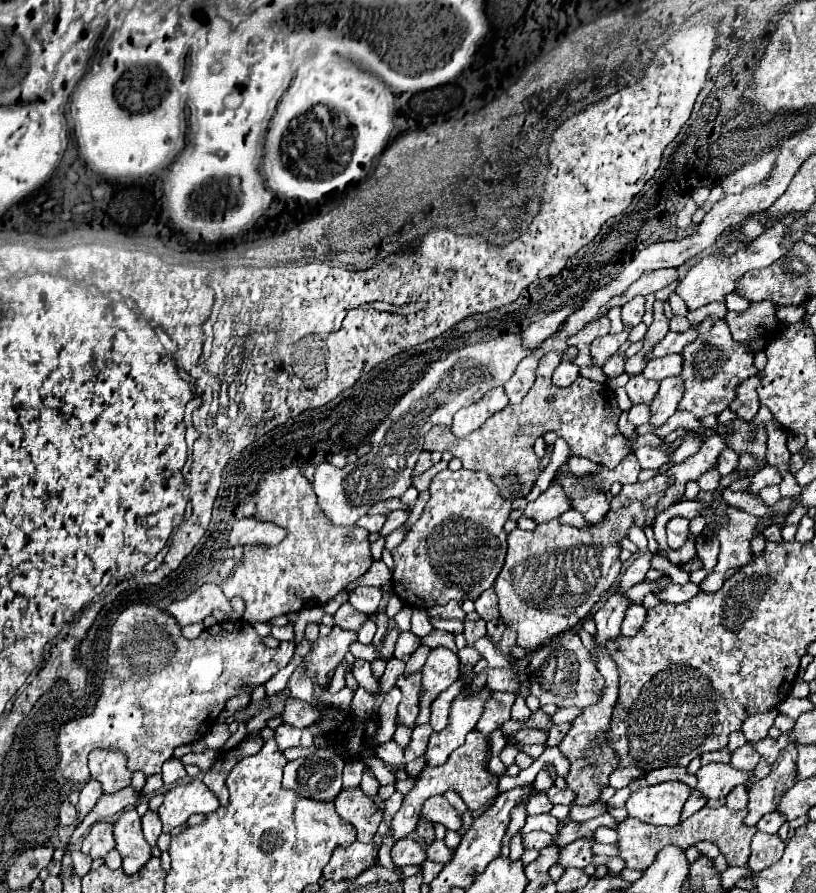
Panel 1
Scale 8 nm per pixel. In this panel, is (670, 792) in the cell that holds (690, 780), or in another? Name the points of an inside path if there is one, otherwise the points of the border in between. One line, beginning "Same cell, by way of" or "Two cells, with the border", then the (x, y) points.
Two cells, with the border (633, 792), (639, 791), (642, 787), (674, 781), (682, 782), (693, 790)

